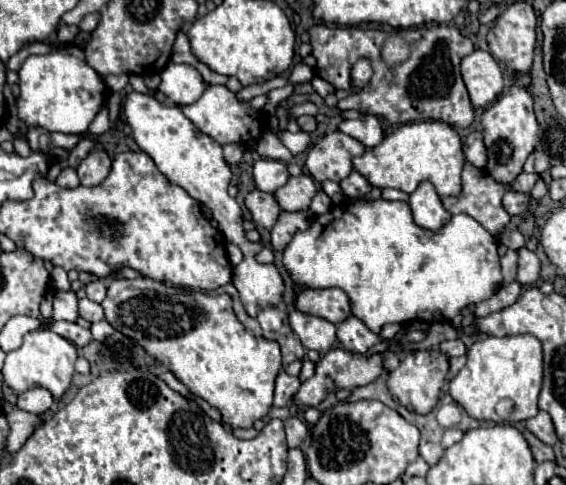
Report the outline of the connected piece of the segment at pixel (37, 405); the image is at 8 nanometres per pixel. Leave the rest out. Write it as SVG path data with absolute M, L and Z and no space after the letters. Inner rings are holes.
M32 388L32 390L26 390L26 392L20 392L18 394L18 400L16 400L16 406L24 412L32 412L32 414L44 414L50 410L50 406L54 404L52 400L52 394L44 388Z

